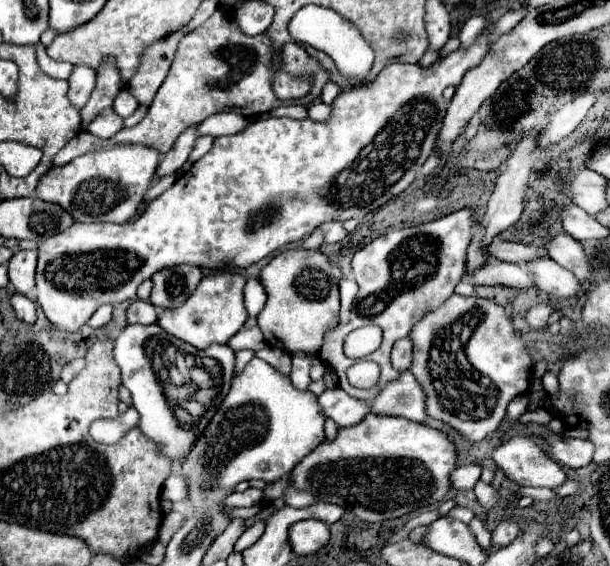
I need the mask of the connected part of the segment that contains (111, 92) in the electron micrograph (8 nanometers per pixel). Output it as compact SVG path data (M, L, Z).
M109 57L109 61L105 61L105 65L101 65L101 69L97 69L95 89L93 89L87 105L80 111L83 129L99 115L99 111L113 105L113 99L117 97L117 93L121 89L123 89L123 85L121 85L121 75L119 75L117 63L113 61L113 57Z

